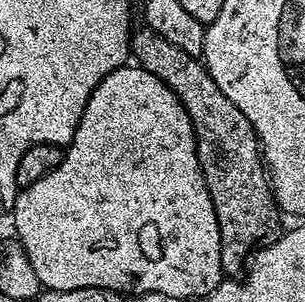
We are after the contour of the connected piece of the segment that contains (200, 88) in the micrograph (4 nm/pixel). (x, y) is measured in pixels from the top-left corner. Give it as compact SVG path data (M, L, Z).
M146 26L140 28L140 32L138 29L131 34L131 56L138 67L165 82L165 86L177 94L181 106L185 106L189 114L197 158L207 183L209 198L213 202L213 210L217 214L221 266L228 277L238 277L253 250L268 248L285 231L285 225L279 221L281 213L263 163L259 138L249 118L245 118L245 114L241 114L241 110L237 110L237 106L233 106L233 102L221 94L221 86L213 82L200 57L177 50L173 42Z

